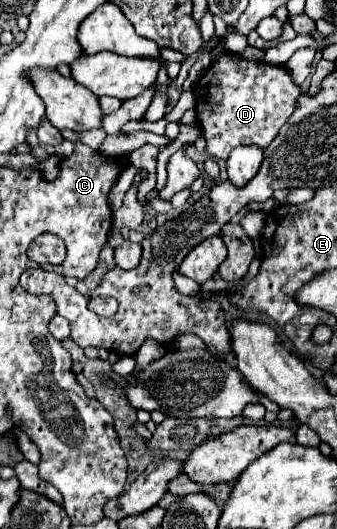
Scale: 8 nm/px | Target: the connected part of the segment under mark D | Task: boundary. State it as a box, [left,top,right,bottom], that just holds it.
[193,51,301,159]

